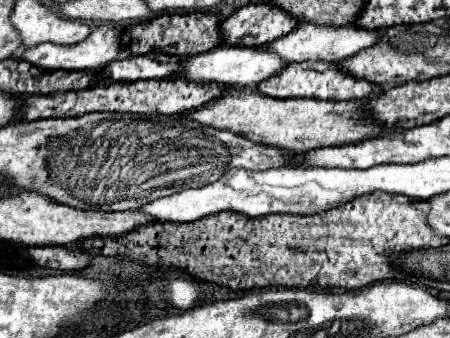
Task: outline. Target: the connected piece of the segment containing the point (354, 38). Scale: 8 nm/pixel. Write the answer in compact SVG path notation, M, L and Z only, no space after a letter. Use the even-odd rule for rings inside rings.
M302 23L298 25L294 31L290 31L284 37L278 37L272 43L260 45L256 49L260 51L272 51L276 55L280 55L280 59L292 63L302 63L302 61L340 61L344 57L356 55L358 51L374 45L378 39L378 35L374 31L366 31L366 29L358 29L354 25L346 25L346 27L316 27L312 23Z

